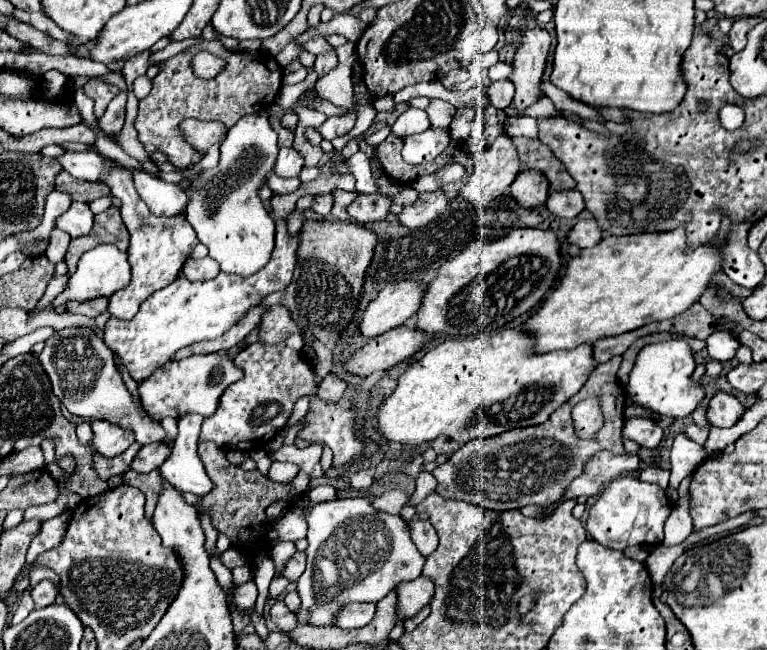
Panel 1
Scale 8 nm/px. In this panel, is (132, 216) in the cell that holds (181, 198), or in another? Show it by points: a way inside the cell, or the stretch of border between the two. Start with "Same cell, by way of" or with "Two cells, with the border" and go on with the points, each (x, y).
Two cells, with the border (131, 170), (136, 191), (155, 216), (175, 217), (185, 214)

